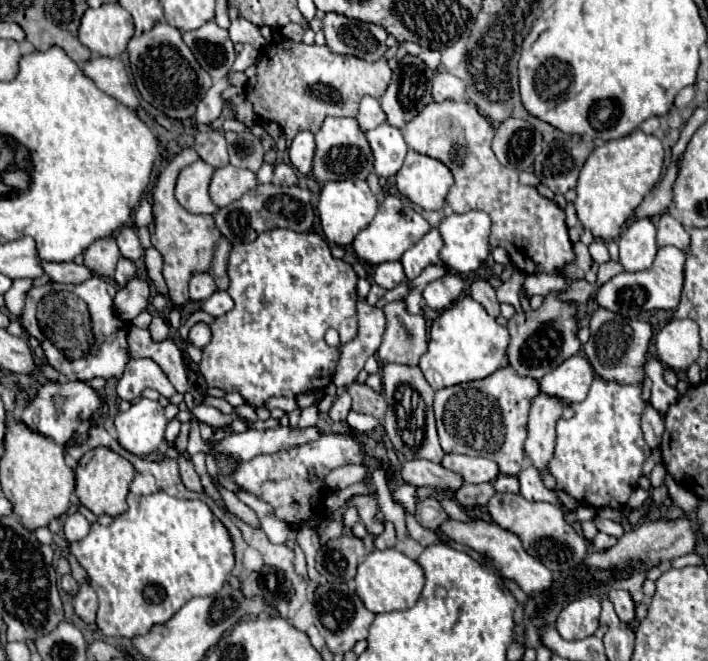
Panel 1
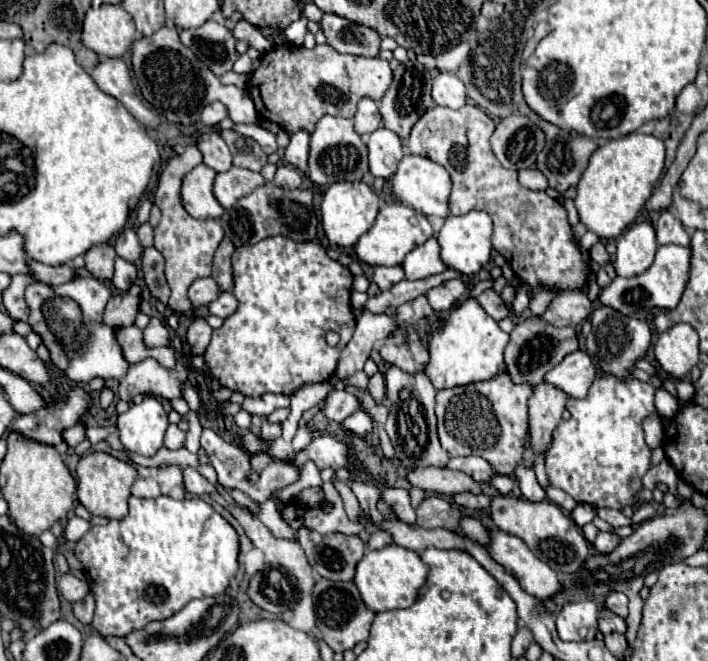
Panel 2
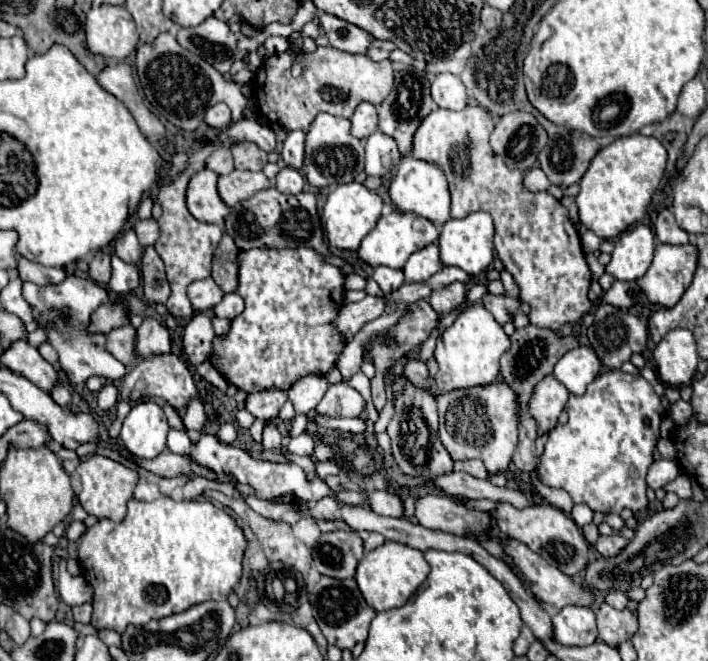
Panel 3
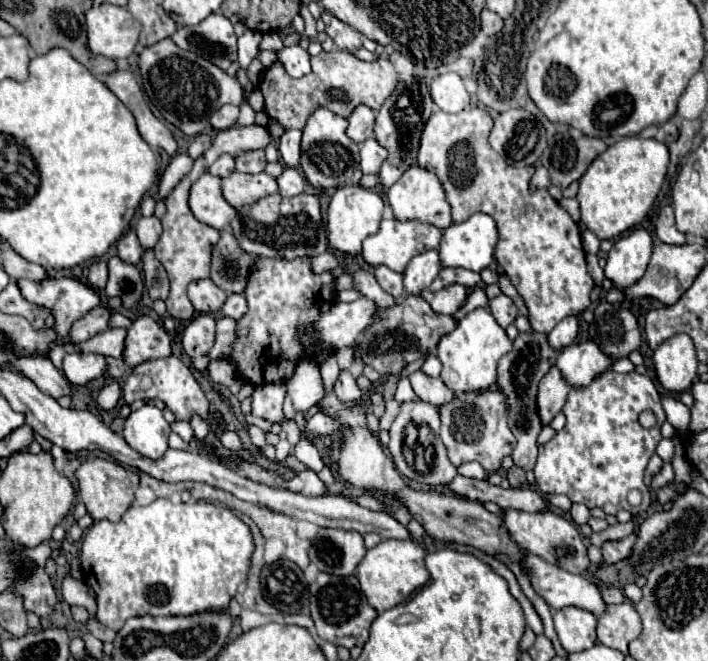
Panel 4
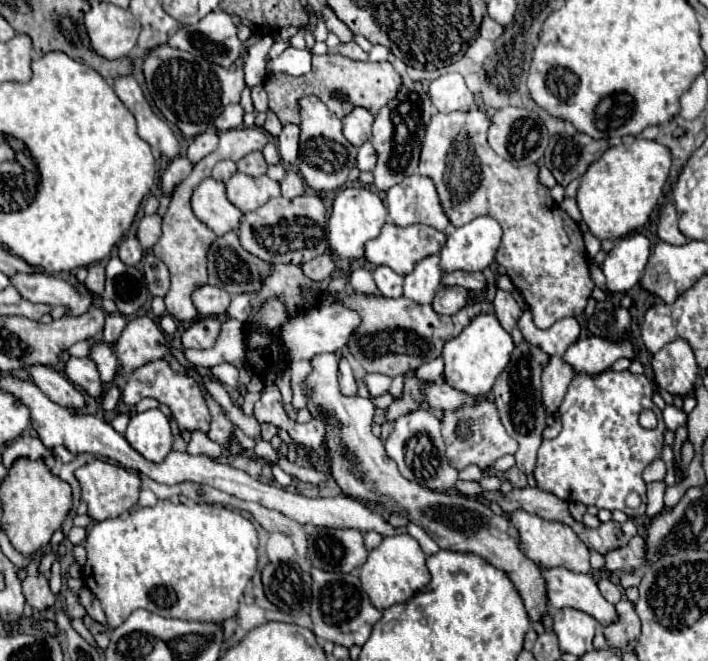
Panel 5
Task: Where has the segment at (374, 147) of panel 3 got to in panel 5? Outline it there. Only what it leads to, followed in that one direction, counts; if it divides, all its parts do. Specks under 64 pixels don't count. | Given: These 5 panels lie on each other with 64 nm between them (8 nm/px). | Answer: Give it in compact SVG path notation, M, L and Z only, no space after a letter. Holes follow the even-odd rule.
M366 142L366 144L362 144L360 148L358 148L358 158L356 158L356 166L360 168L360 170L372 170L374 168L374 162L376 162L376 154L374 154L374 148L372 148L372 144L370 142Z

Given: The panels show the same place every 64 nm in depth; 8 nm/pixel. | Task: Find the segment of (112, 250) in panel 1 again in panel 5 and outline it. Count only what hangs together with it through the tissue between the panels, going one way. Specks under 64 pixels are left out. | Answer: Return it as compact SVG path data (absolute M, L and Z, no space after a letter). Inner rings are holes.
M92 264L88 266L88 276L84 286L94 294L100 296L104 292L104 266L102 264Z

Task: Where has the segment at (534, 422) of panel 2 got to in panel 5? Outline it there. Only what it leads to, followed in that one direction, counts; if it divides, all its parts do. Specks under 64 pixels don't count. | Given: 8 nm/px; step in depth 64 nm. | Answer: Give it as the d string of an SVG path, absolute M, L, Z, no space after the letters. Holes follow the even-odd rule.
M550 356L550 362L542 372L542 400L550 416L562 404L562 398L566 396L572 378L574 378L572 366L566 364L562 356Z

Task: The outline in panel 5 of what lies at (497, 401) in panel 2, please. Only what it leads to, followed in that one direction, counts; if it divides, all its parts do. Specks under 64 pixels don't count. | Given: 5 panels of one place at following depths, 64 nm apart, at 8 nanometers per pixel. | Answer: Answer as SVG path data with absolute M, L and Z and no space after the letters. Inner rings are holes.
M490 398L478 400L478 406L470 406L470 410L458 410L458 414L446 414L442 420L442 436L446 442L446 458L450 466L456 470L464 470L474 464L478 468L488 468L494 460L516 454L518 444L510 438L498 418L498 410Z

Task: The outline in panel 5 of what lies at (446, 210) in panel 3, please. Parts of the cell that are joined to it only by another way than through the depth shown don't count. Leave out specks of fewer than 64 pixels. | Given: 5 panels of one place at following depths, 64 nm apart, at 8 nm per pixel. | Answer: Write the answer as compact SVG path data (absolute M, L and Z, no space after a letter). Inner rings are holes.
M412 174L410 178L404 178L402 184L392 186L386 192L386 208L396 226L426 224L440 232L450 230L450 220L442 214L434 182L426 176Z

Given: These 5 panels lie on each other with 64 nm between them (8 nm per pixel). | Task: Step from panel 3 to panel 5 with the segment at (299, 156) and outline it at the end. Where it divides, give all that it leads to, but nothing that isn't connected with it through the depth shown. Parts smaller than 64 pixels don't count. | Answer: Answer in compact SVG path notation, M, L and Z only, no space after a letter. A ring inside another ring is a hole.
M286 124L278 136L278 152L284 162L292 164L298 158L298 134L300 128L296 124Z

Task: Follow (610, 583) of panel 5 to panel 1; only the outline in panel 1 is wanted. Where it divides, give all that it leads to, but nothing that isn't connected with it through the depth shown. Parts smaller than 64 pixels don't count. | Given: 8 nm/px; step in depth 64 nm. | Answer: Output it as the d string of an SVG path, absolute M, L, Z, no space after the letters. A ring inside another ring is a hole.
M626 590L608 592L608 600L614 604L614 610L622 622L630 622L634 618L634 602Z

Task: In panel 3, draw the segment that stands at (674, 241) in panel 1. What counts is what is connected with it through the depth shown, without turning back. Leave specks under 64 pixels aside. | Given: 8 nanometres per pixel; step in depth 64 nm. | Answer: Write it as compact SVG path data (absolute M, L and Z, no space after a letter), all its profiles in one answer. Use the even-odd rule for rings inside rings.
M664 208L656 222L654 222L654 232L656 232L656 238L664 244L688 244L688 232L684 232L676 220L674 220L674 214Z

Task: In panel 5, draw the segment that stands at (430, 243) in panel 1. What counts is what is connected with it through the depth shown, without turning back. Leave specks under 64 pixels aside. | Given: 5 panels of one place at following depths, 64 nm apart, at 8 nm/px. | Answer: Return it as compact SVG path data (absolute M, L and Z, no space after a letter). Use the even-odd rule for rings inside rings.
M438 256L424 258L416 264L412 274L404 278L404 296L416 304L432 304L440 288L442 270L438 266Z

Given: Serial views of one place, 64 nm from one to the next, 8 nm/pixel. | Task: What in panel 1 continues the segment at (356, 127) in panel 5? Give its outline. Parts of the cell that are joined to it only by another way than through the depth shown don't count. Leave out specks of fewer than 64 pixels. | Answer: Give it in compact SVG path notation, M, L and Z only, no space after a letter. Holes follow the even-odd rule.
M364 96L360 100L360 112L358 112L356 120L358 120L360 130L368 132L368 130L380 126L382 122L386 122L386 114L382 114L382 108L380 108L380 104L378 104L376 98Z

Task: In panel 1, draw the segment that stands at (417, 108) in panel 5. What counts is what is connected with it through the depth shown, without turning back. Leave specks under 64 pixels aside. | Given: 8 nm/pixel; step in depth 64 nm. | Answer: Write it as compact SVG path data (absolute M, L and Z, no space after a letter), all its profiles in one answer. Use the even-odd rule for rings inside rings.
M404 56L402 60L388 60L392 66L392 80L388 90L384 92L384 96L380 98L380 106L386 114L386 122L394 128L404 128L410 120L414 120L418 116L418 112L432 102L430 96L430 86L432 86L432 76L434 72L416 56Z

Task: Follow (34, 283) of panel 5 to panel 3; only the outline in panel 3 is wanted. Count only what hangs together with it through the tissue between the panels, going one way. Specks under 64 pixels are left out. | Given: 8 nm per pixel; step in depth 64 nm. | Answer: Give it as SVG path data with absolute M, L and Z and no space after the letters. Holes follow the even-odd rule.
M66 276L60 284L48 284L48 286L24 282L22 296L26 298L26 302L30 302L40 312L40 324L48 326L48 342L58 350L60 368L66 372L66 376L72 384L84 384L90 376L120 380L126 374L126 366L122 362L118 362L104 348L106 336L86 332L90 314L100 304L108 302L108 292L102 286L98 286L96 282L90 282L90 278L84 280L78 276ZM64 310L68 314L66 324L64 324Z

